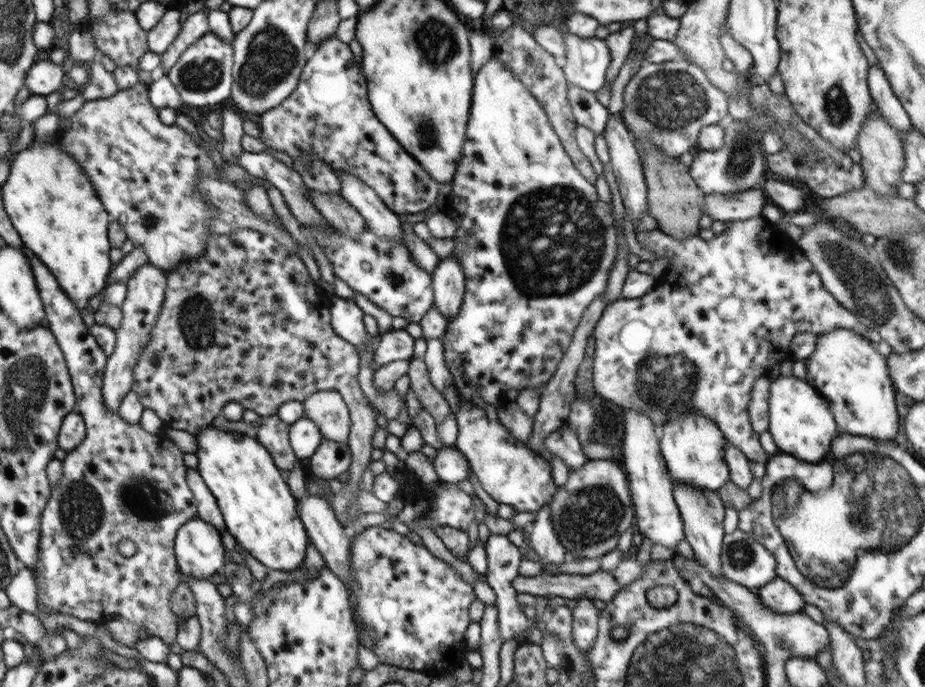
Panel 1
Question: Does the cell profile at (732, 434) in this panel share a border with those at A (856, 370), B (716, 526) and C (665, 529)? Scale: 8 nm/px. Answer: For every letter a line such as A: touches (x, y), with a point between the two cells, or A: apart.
A: touches (849, 329)
B: apart
C: touches (642, 414)

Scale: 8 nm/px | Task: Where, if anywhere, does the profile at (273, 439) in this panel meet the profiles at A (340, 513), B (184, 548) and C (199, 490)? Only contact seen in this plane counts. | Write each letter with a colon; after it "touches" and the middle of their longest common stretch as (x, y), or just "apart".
A: touches (268, 414)
B: apart
C: apart

